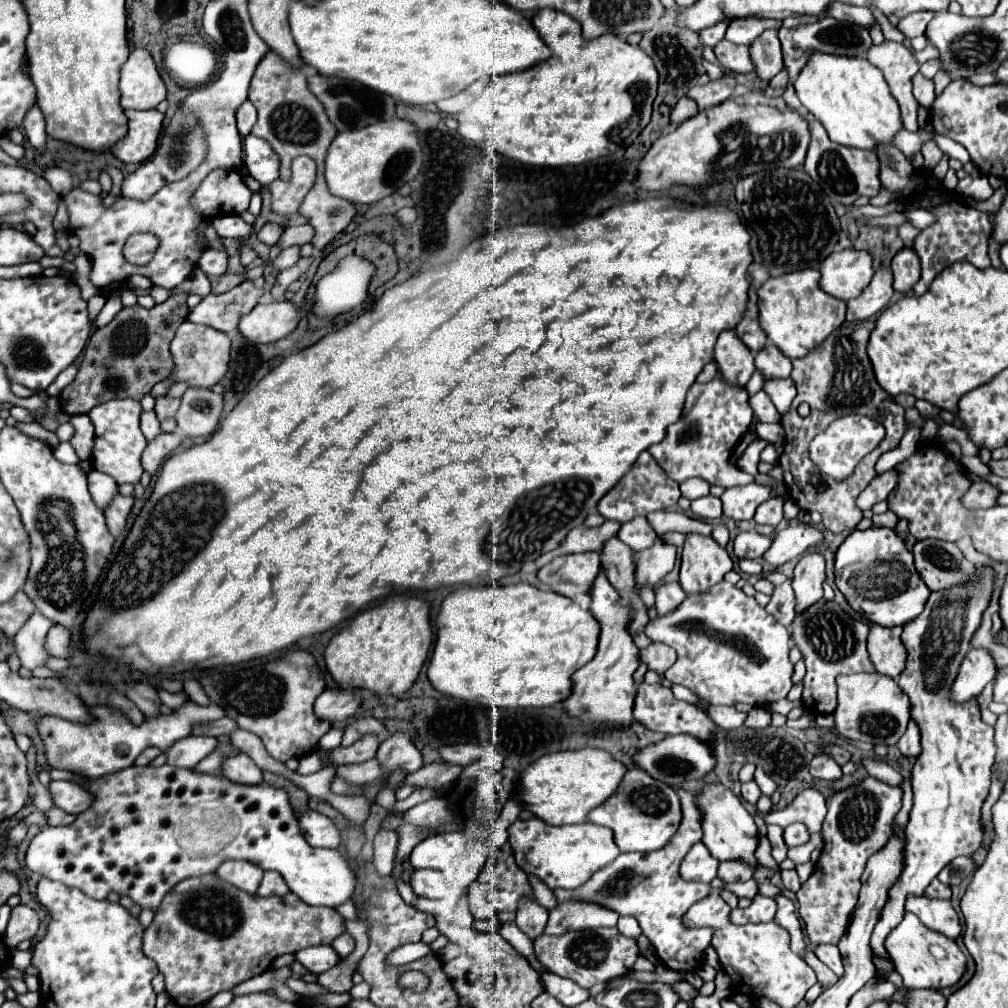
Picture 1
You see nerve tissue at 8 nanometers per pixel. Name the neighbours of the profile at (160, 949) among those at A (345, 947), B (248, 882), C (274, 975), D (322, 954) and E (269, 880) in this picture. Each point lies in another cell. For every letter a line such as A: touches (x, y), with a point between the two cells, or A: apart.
A: touches (336, 937)
B: touches (233, 885)
C: touches (250, 978)
D: touches (313, 946)
E: touches (272, 895)

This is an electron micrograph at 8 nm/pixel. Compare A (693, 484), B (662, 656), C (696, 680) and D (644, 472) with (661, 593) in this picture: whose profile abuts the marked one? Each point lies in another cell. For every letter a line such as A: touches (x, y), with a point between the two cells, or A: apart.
A: apart
B: apart
C: touches (673, 608)
D: apart

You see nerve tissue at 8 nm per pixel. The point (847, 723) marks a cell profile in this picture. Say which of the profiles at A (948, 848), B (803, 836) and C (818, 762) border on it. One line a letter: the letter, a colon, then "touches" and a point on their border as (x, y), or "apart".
A: touches (906, 696)
B: apart
C: apart

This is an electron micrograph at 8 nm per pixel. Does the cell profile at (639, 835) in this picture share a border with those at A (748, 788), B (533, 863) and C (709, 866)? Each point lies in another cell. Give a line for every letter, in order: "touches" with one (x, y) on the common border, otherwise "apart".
A: apart
B: touches (611, 831)
C: apart

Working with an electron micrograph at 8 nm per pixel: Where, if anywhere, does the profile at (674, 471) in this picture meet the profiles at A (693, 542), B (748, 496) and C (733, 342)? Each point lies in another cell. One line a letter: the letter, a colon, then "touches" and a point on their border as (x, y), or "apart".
A: apart
B: touches (739, 485)
C: touches (729, 382)

